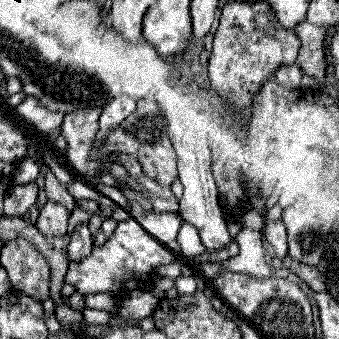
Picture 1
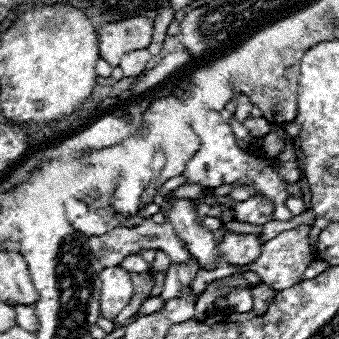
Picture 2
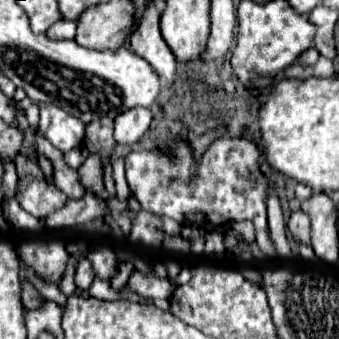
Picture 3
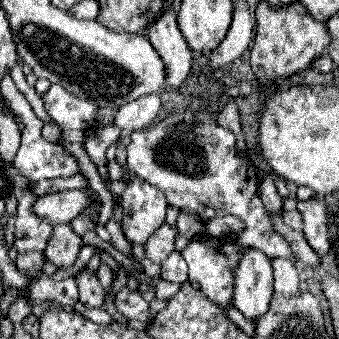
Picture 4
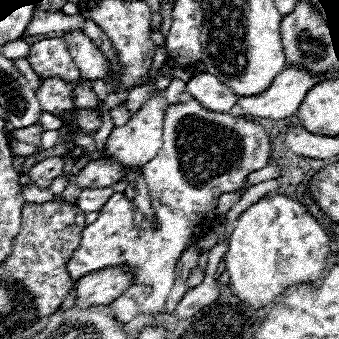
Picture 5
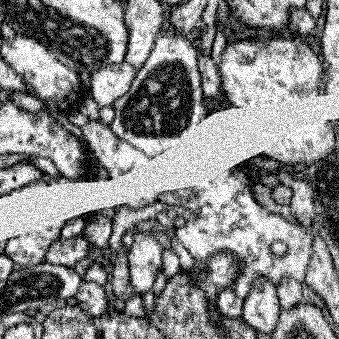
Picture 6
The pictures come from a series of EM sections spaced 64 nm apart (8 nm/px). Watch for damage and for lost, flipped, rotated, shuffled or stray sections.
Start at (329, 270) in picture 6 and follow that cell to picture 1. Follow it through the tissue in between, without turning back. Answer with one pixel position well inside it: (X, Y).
(333, 320)

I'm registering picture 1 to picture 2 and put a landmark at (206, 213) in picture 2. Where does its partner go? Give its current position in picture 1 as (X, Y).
(94, 210)

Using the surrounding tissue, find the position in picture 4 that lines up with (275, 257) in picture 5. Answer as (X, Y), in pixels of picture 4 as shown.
(312, 136)

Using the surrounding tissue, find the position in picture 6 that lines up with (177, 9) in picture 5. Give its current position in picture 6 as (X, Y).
(17, 66)

